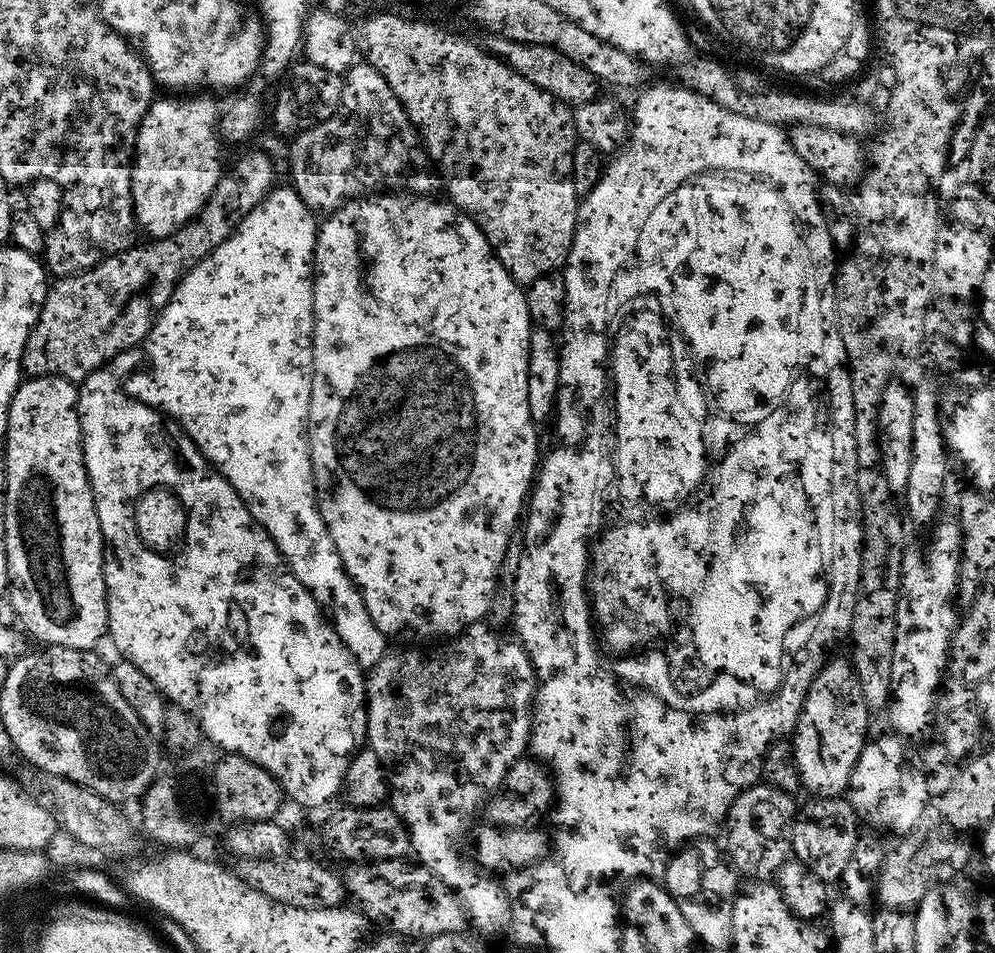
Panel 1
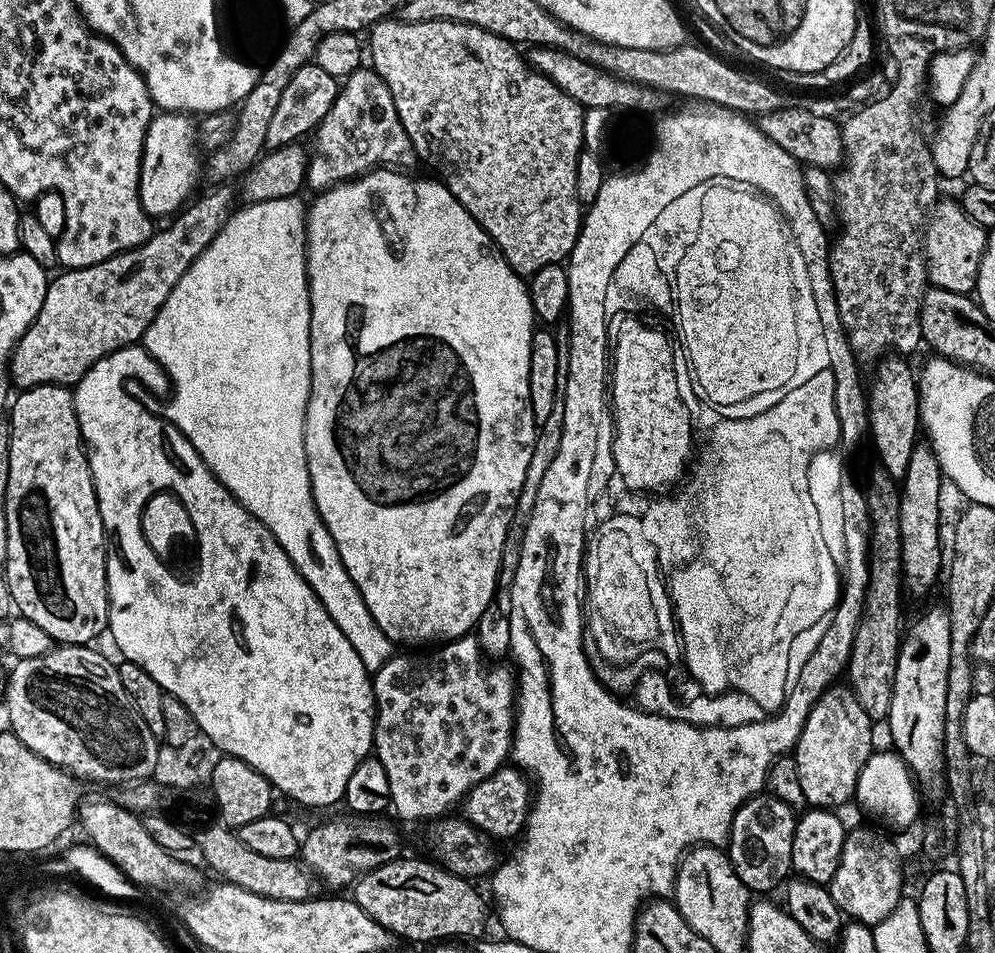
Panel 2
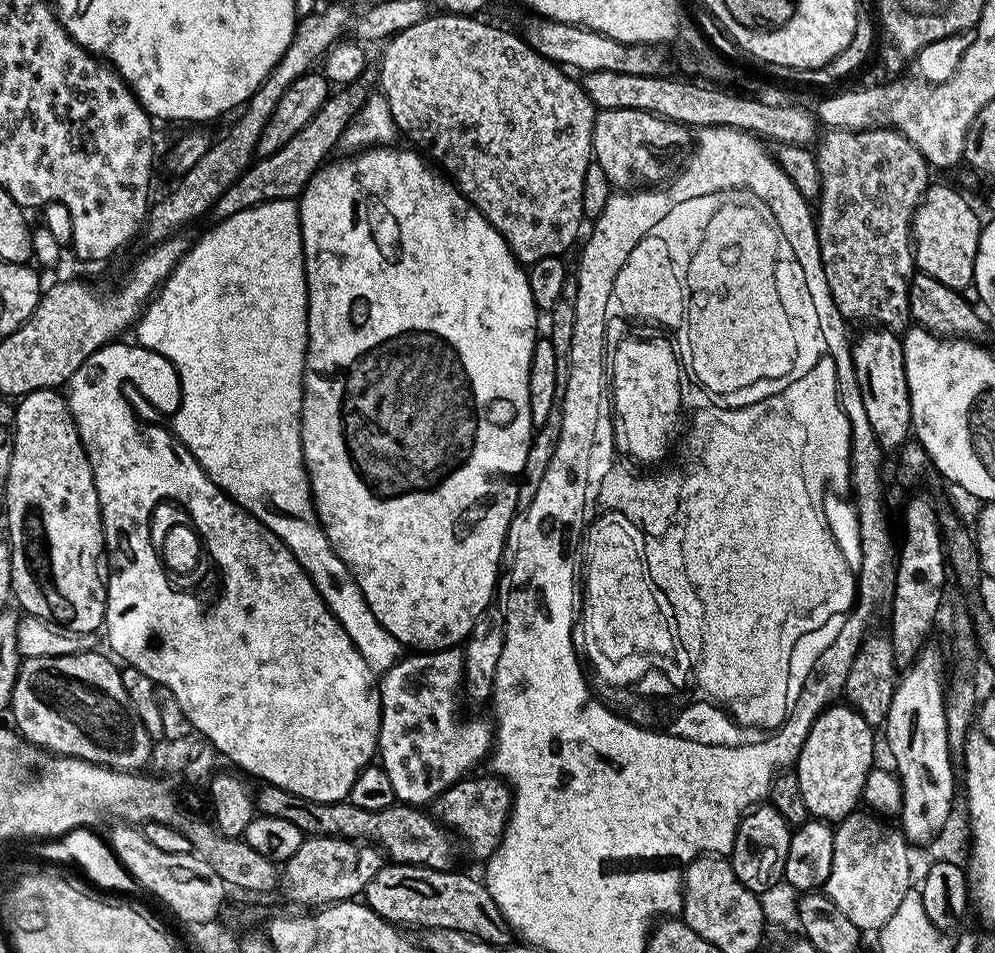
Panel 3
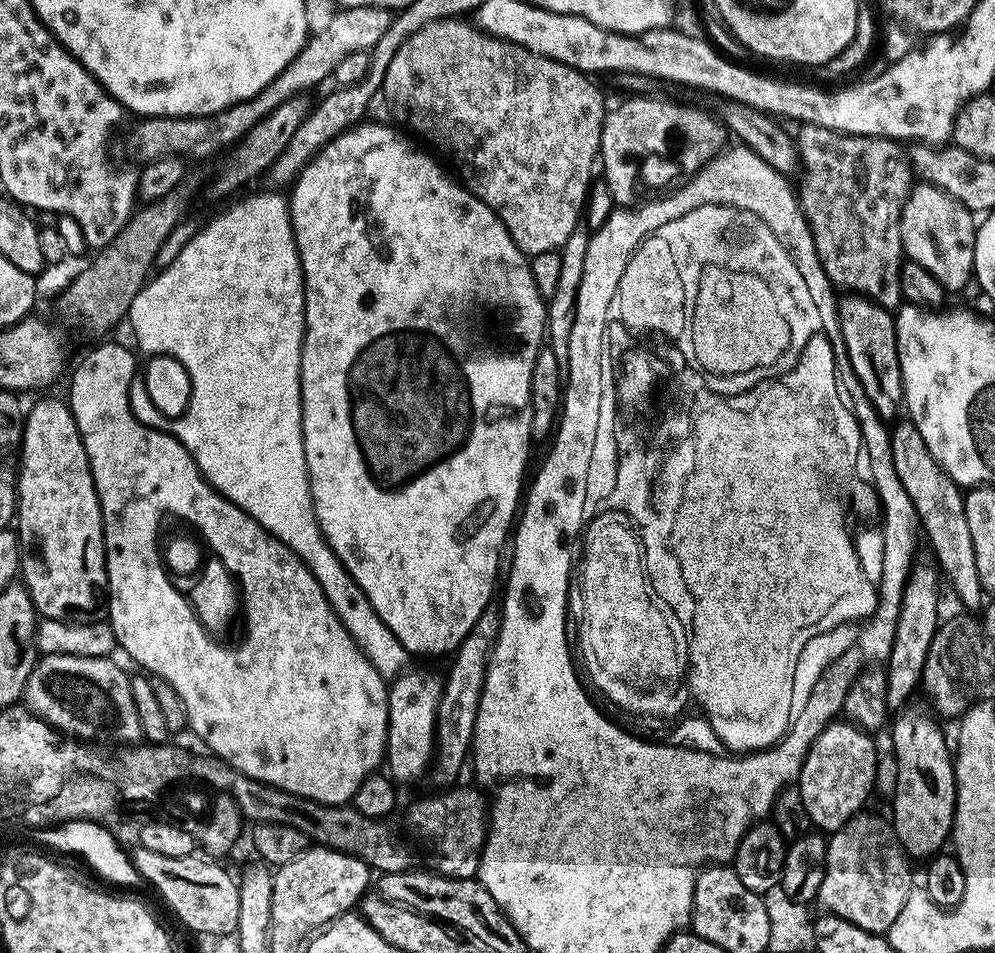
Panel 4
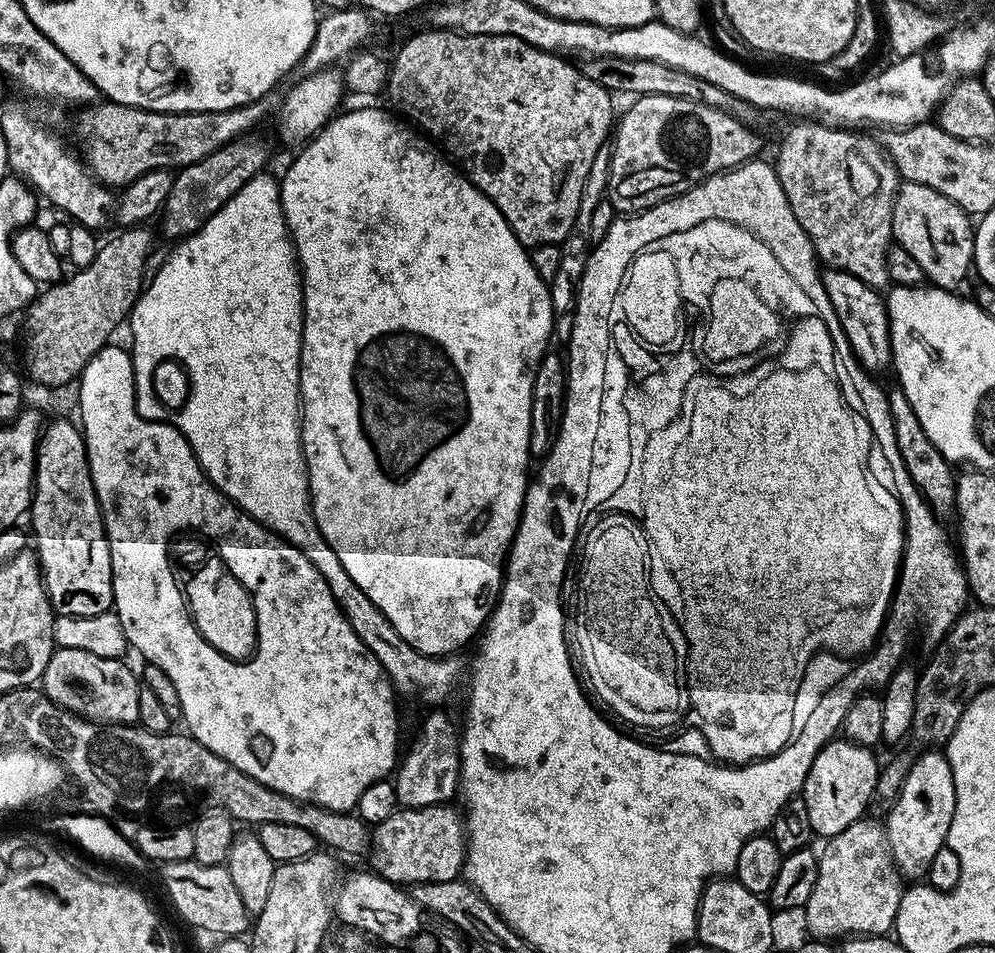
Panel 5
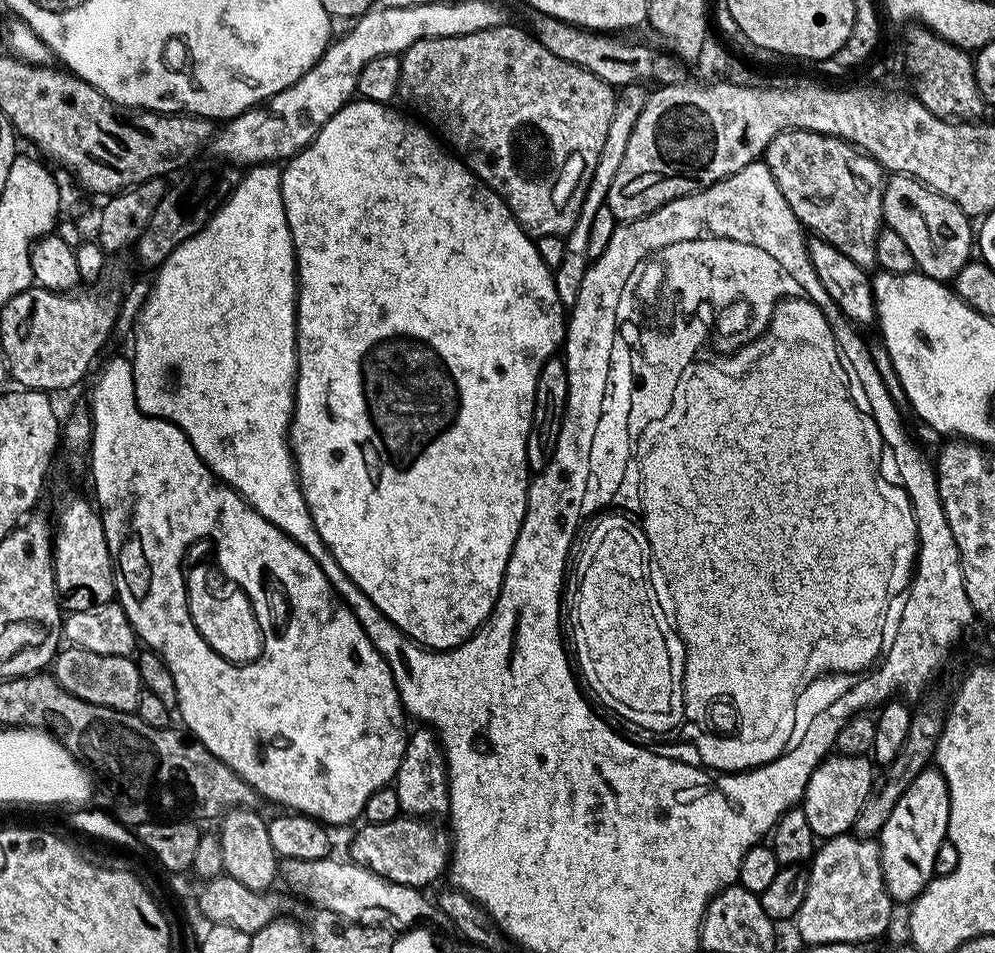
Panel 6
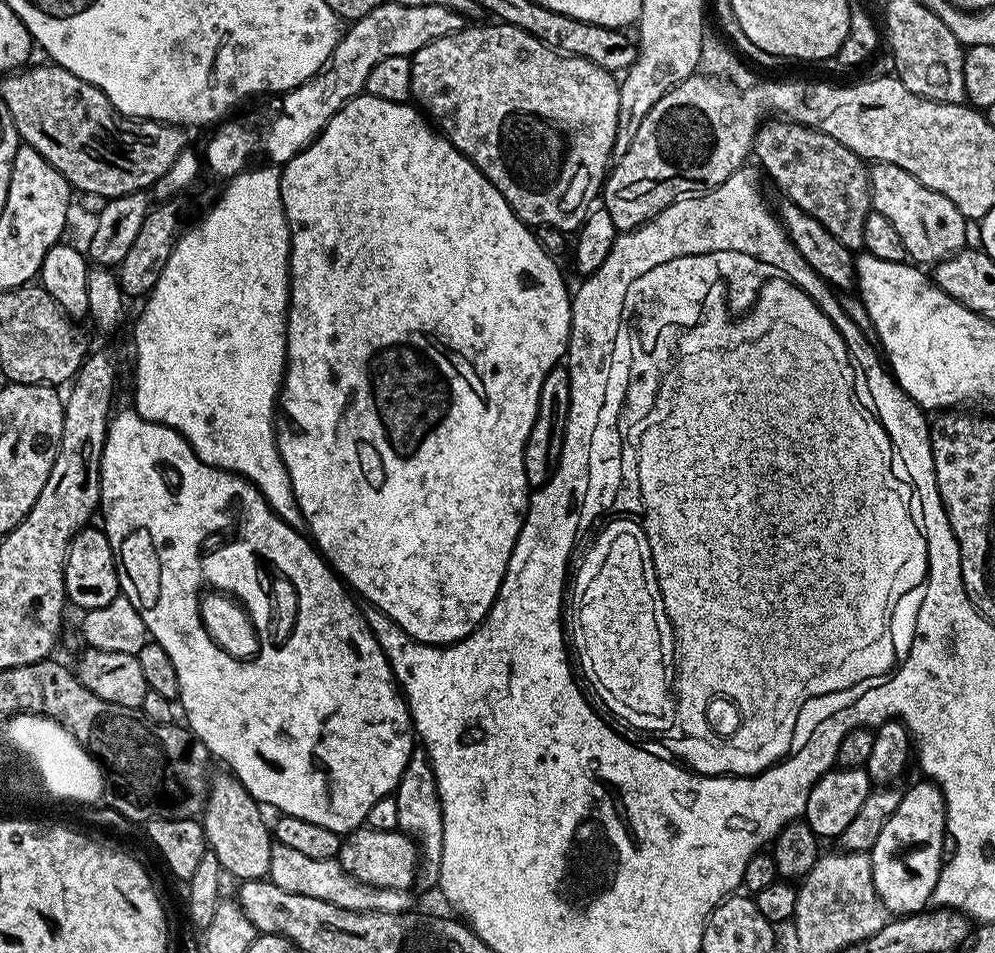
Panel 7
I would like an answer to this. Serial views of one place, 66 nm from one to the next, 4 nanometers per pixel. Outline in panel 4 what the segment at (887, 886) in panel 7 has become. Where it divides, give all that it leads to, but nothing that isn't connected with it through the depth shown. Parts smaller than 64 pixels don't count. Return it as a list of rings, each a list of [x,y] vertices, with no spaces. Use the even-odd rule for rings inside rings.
[[[915,704],[897,711],[890,724],[892,748],[896,751],[896,797],[892,800],[890,823],[896,830],[900,847],[909,857],[931,858],[943,849],[940,847],[944,843],[949,843],[952,834],[952,822],[956,819],[956,766],[949,741],[948,744],[944,741],[944,732],[939,728],[937,717],[925,705],[924,709],[922,705]]]

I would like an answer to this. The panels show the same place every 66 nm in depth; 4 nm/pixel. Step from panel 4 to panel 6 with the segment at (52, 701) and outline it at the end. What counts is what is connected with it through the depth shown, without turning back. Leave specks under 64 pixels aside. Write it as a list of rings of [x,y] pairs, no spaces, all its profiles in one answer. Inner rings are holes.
[[[68,646],[57,655],[54,661],[54,675],[67,692],[91,704],[123,712],[135,712],[140,701],[142,685],[138,666],[132,656],[90,654],[90,650]]]

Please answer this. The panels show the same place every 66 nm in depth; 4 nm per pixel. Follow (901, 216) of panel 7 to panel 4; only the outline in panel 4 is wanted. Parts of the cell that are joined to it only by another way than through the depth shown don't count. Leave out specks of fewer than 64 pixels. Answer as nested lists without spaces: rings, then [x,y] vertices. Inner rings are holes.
[[[916,182],[902,206],[900,229],[904,255],[918,262],[922,270],[930,270],[934,278],[949,293],[960,292],[974,280],[974,246],[976,245],[977,217],[962,202],[950,198],[938,186]]]

